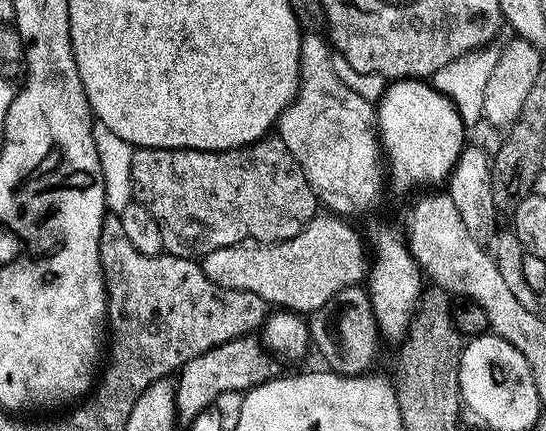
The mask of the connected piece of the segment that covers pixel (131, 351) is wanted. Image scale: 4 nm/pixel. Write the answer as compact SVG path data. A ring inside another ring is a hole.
M123 244L121 248L103 248L102 260L106 289L114 289L114 319L108 323L112 337L114 333L114 346L108 357L118 357L118 361L122 361L122 357L130 357L130 365L126 365L126 369L142 369L142 365L146 365L146 369L162 369L162 361L170 361L170 365L180 361L185 366L187 361L208 352L214 345L230 341L233 337L245 337L263 328L268 317L268 303L258 293L225 289L212 283L197 260L167 255L144 257L130 245Z

